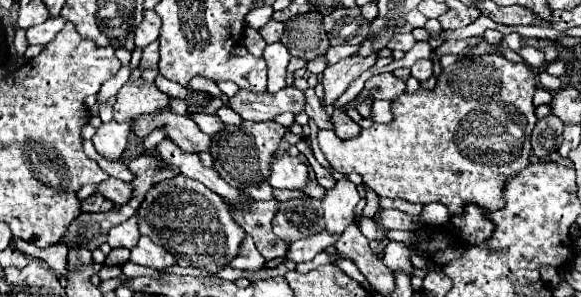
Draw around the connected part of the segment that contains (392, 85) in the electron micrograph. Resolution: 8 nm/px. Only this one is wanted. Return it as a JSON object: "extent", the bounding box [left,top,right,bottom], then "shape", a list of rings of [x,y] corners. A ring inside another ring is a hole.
{"extent":[339,73,405,113],"shape":[[[379,73],[379,75],[373,75],[371,79],[367,79],[365,89],[355,99],[351,99],[347,105],[343,105],[339,109],[347,113],[351,109],[357,109],[357,105],[367,101],[369,97],[373,97],[375,100],[389,99],[389,101],[393,101],[401,93],[405,93],[405,83],[401,79],[397,79],[393,73]]]}

